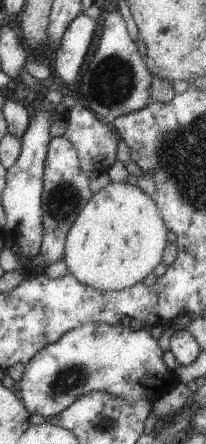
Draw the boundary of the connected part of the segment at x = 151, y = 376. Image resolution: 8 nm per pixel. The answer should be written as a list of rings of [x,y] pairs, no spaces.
[[[83,323],[64,332],[55,342],[40,348],[24,364],[22,377],[16,384],[16,393],[29,415],[40,414],[45,418],[61,412],[77,400],[77,397],[89,391],[105,391],[128,403],[139,399],[153,402],[179,383],[175,371],[169,370],[163,363],[162,354],[157,341],[151,337],[145,326],[139,330],[130,330],[128,326],[119,324]]]

